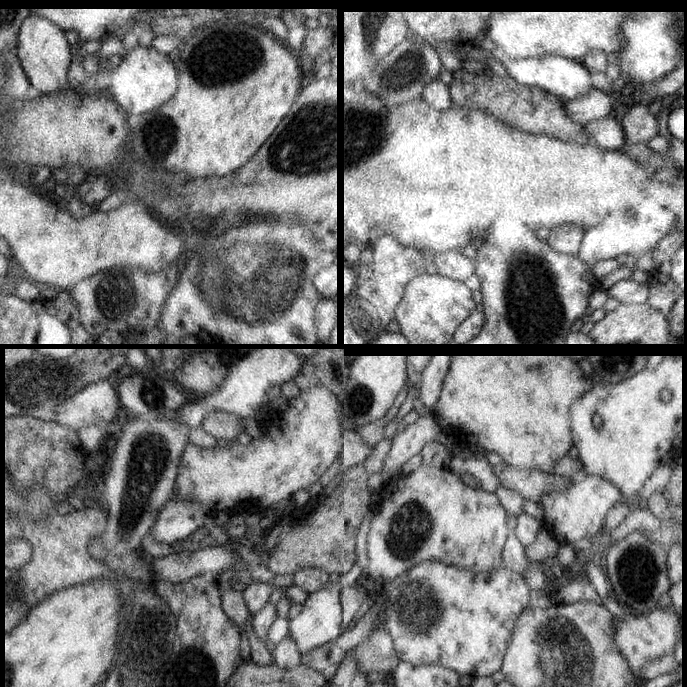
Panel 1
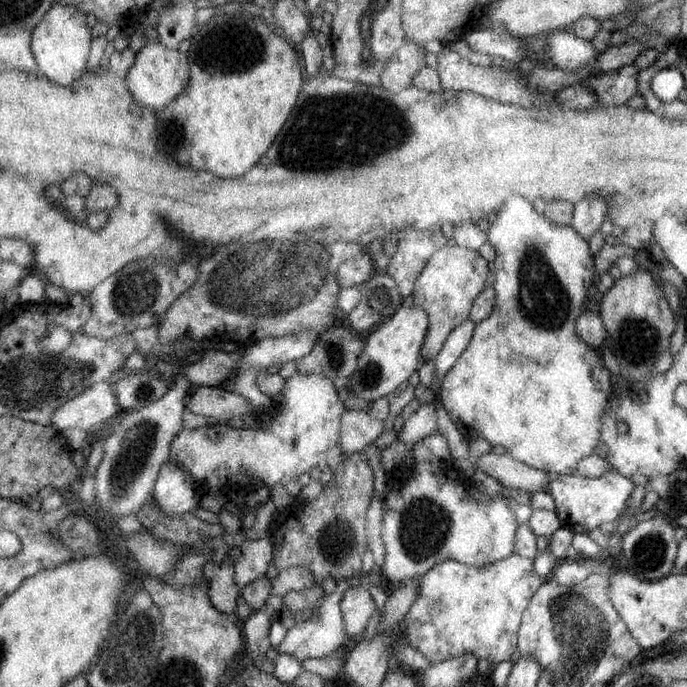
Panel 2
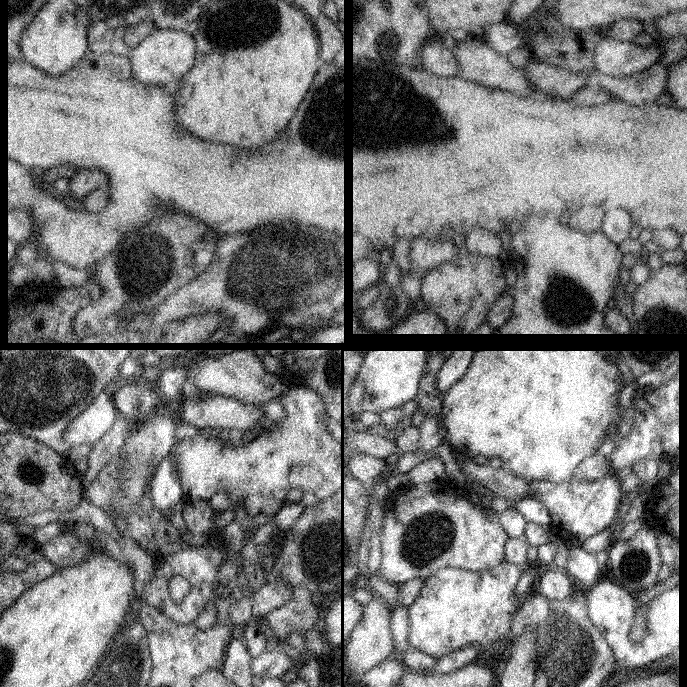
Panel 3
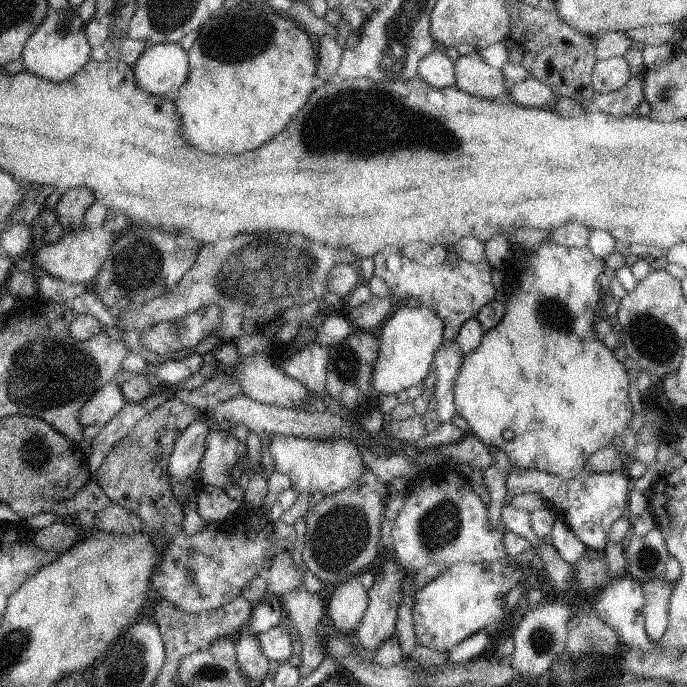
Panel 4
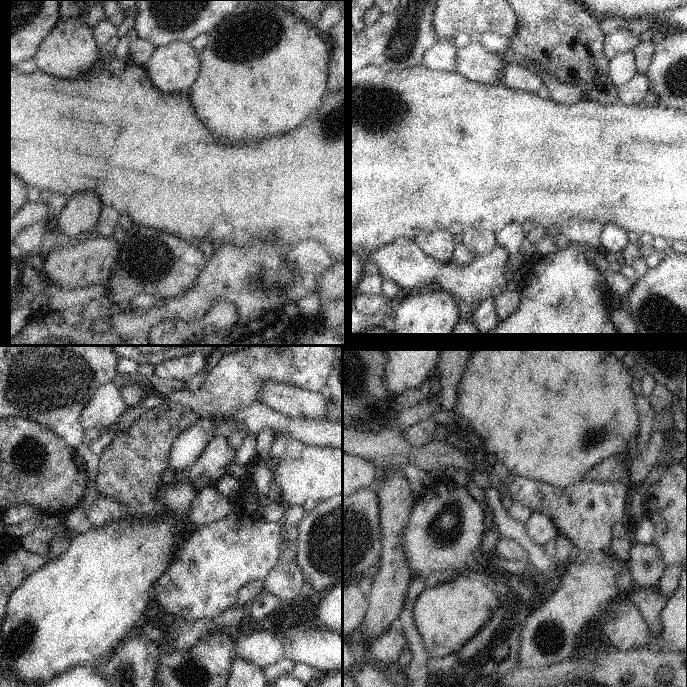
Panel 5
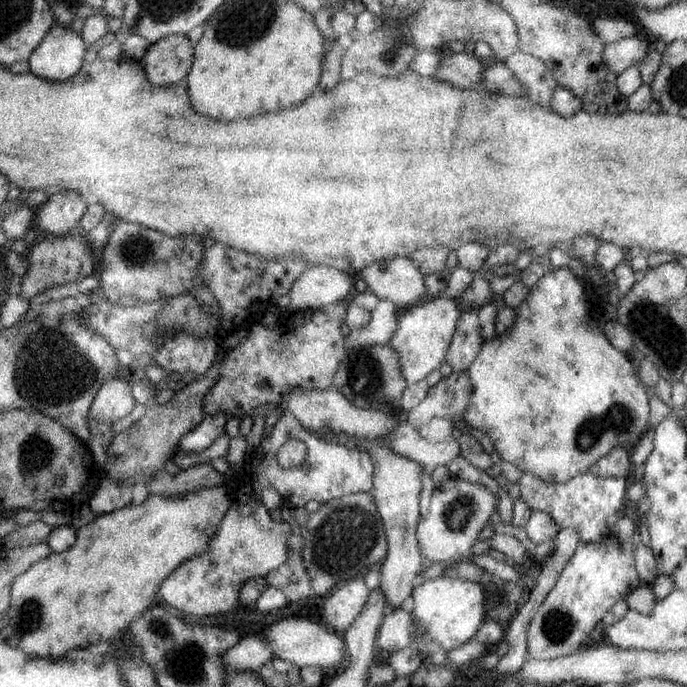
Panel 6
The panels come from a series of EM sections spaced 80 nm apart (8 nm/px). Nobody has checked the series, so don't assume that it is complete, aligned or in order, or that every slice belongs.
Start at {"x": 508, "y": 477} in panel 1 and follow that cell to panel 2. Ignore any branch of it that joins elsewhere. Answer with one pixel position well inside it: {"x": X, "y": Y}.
{"x": 516, "y": 476}

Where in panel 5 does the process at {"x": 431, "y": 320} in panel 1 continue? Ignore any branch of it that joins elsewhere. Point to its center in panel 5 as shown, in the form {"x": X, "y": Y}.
{"x": 402, "y": 260}

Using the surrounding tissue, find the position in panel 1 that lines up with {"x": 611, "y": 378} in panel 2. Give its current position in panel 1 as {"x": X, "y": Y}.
{"x": 597, "y": 383}

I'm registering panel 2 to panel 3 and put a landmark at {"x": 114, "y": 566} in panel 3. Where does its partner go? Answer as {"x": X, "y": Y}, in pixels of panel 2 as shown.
{"x": 117, "y": 548}

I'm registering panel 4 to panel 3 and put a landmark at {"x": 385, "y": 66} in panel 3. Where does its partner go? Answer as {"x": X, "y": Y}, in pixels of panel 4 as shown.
{"x": 387, "y": 86}

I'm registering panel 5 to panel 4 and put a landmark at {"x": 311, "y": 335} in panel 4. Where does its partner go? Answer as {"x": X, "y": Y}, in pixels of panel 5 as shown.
{"x": 322, "y": 335}

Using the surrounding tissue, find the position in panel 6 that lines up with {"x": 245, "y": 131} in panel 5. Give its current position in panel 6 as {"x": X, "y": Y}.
{"x": 238, "y": 121}

